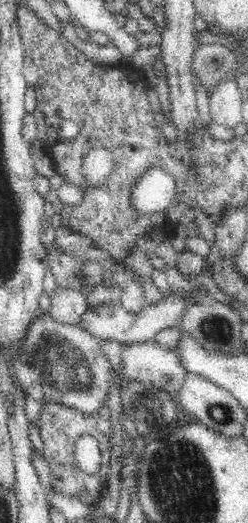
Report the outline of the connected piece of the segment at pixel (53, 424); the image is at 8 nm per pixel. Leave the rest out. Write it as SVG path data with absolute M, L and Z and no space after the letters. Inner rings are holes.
M46 401L42 407L40 415L41 428L40 436L44 442L43 457L50 467L50 476L52 486L61 492L62 495L77 497L81 502L87 505L99 506L104 488L107 484L107 470L109 470L109 456L111 444L109 434L111 434L111 421L109 407L105 406L99 414L91 417L77 412L75 409L69 409L61 403ZM84 434L90 434L99 439L102 453L102 463L100 469L92 475L85 474L77 464L75 458L76 440Z

